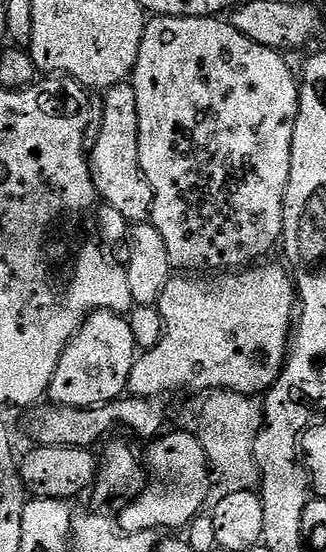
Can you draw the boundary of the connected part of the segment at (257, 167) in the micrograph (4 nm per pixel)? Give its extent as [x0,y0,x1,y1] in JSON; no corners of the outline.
[131,16,301,274]

